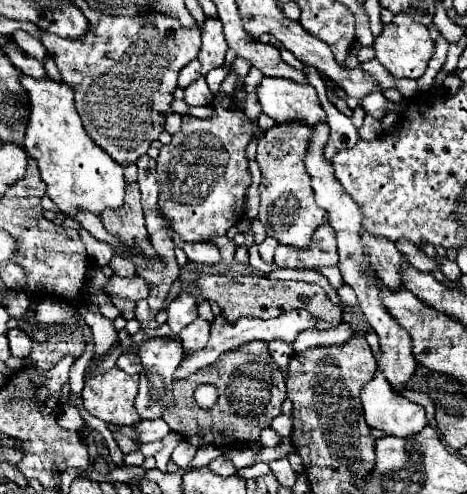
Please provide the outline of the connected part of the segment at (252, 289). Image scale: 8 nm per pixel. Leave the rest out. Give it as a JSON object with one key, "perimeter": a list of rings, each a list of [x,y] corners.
{"perimeter":[[[200,273],[196,277],[196,287],[204,299],[216,301],[222,307],[222,317],[230,323],[238,321],[240,317],[272,319],[272,317],[278,317],[290,309],[308,309],[310,313],[320,317],[324,329],[334,327],[342,321],[342,309],[338,305],[334,305],[328,299],[326,291],[318,285],[306,285],[306,283],[296,283],[296,281],[284,283],[284,281],[264,279],[264,277],[256,277],[256,275],[232,277],[232,275]]]}

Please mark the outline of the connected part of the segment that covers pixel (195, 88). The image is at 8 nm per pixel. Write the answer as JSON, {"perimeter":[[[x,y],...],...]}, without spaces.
{"perimeter":[[[204,77],[196,79],[194,83],[190,83],[190,85],[186,87],[186,97],[184,97],[184,101],[186,101],[190,107],[196,107],[196,105],[206,107],[206,105],[212,103],[212,99],[214,99],[214,95],[212,95],[212,91],[208,89]]]}

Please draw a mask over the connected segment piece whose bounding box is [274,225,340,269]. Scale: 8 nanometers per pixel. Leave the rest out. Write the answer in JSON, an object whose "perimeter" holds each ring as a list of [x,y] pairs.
{"perimeter":[[[322,225],[308,247],[294,249],[288,245],[278,245],[274,263],[288,265],[292,269],[318,269],[322,265],[338,265],[338,249],[334,241],[334,229],[330,225]]]}

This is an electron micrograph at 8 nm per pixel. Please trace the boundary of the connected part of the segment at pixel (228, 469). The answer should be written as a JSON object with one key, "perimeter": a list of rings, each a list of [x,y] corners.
{"perimeter":[[[220,455],[220,457],[216,457],[212,463],[208,463],[208,469],[210,469],[212,473],[216,473],[216,475],[234,475],[234,473],[236,473],[234,465],[232,465],[224,455]]]}

